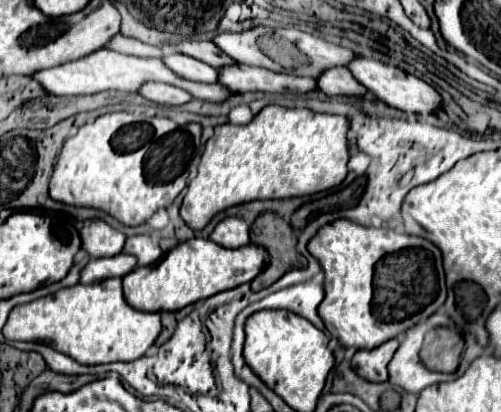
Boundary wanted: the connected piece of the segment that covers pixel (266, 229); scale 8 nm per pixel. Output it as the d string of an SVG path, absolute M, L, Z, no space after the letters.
M273 213L259 215L251 225L249 237L251 237L253 245L265 247L271 257L269 267L253 279L253 283L251 283L253 291L261 291L261 289L269 287L281 275L291 271L293 267L299 267L301 255L295 249L297 237L295 237L291 225L287 221L283 221L281 217L273 215Z

